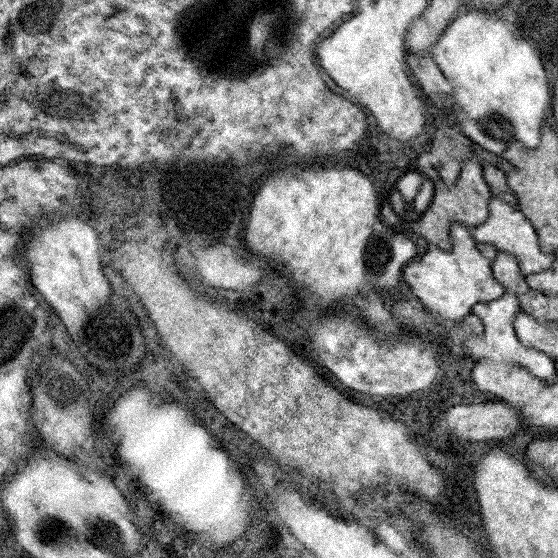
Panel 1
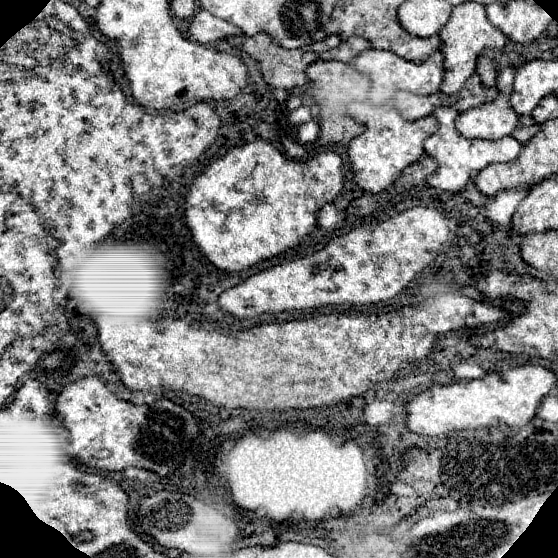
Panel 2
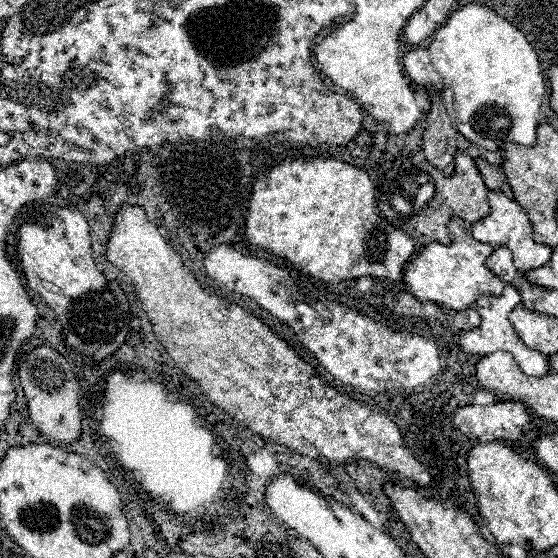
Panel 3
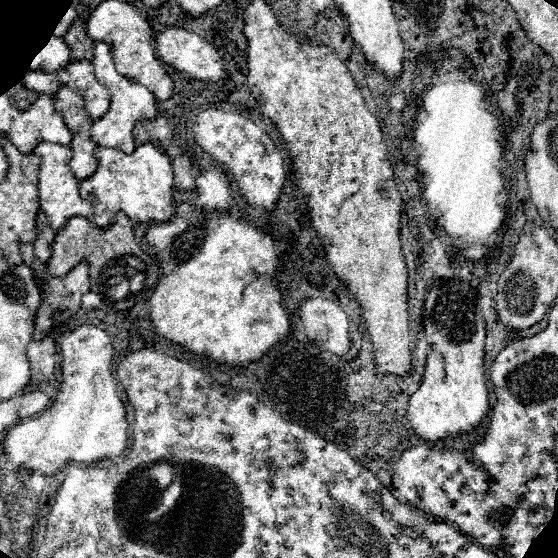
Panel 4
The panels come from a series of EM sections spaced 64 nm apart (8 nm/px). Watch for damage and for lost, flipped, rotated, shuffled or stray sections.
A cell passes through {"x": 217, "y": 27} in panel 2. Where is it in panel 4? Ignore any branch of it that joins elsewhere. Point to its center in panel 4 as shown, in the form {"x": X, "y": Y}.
{"x": 42, "y": 356}

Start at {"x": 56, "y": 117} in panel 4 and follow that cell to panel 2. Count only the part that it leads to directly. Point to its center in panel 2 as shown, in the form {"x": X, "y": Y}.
{"x": 466, "y": 35}

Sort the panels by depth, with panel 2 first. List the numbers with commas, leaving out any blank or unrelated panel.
2, 3, 1, 4

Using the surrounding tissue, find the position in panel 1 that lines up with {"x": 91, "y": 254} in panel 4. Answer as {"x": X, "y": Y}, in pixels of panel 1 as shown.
{"x": 451, "y": 199}

